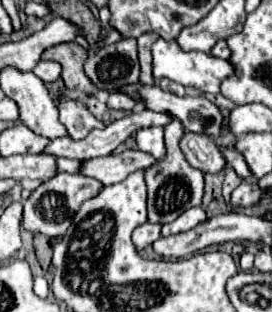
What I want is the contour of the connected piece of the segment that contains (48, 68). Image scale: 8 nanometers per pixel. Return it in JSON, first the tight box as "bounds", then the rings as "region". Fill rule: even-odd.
{"bounds":[32,61,62,83],"region":[[[40,61],[40,63],[36,63],[36,67],[32,69],[42,81],[46,81],[46,83],[52,83],[52,81],[56,81],[56,79],[60,79],[60,73],[62,73],[62,67],[56,63],[56,61]]]}

